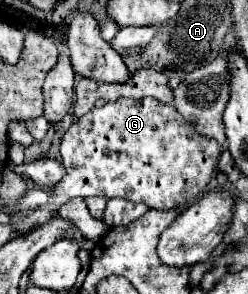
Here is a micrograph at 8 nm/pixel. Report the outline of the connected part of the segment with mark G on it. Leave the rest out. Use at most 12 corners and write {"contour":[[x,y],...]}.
{"contour":[[144,97],[64,133],[66,175],[16,225],[72,197],[158,211],[206,193],[220,145]]}

